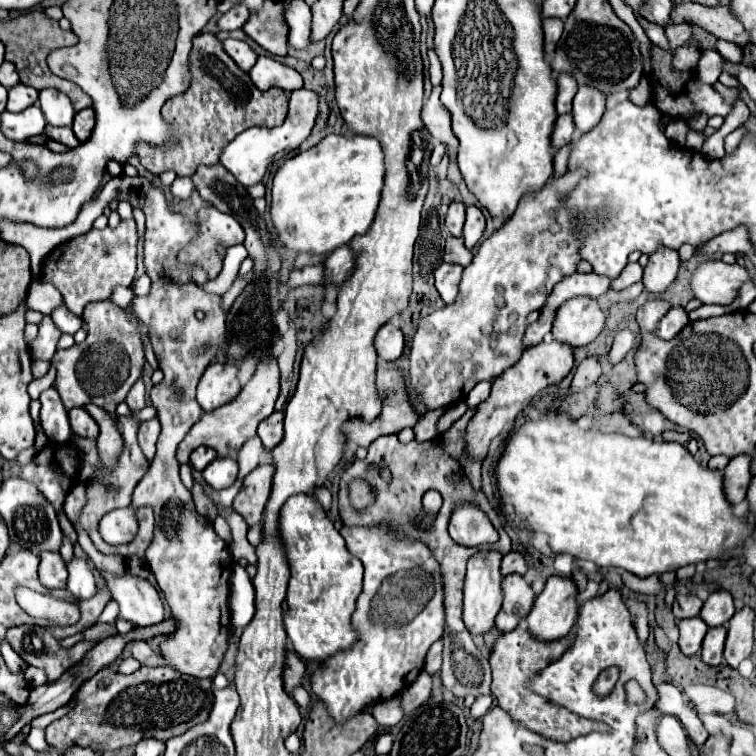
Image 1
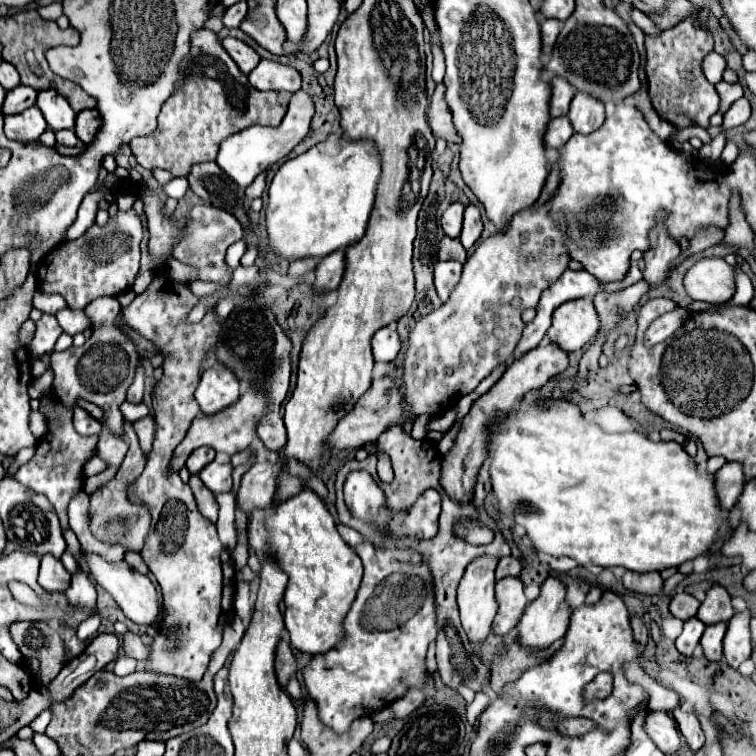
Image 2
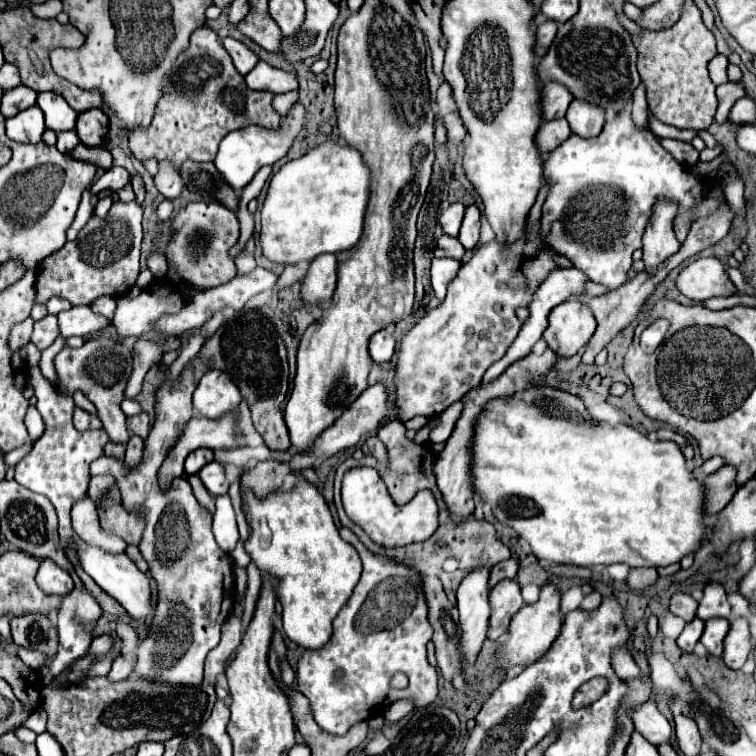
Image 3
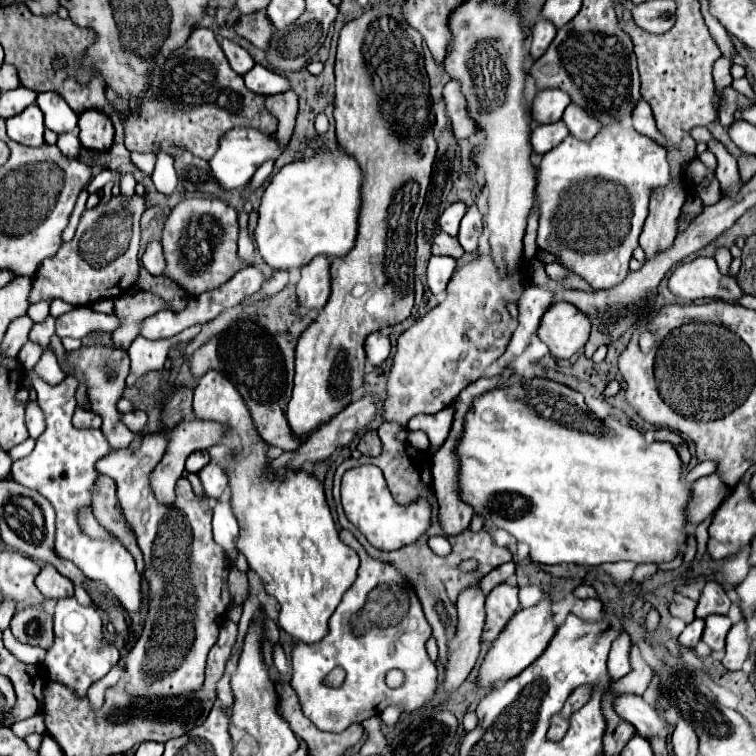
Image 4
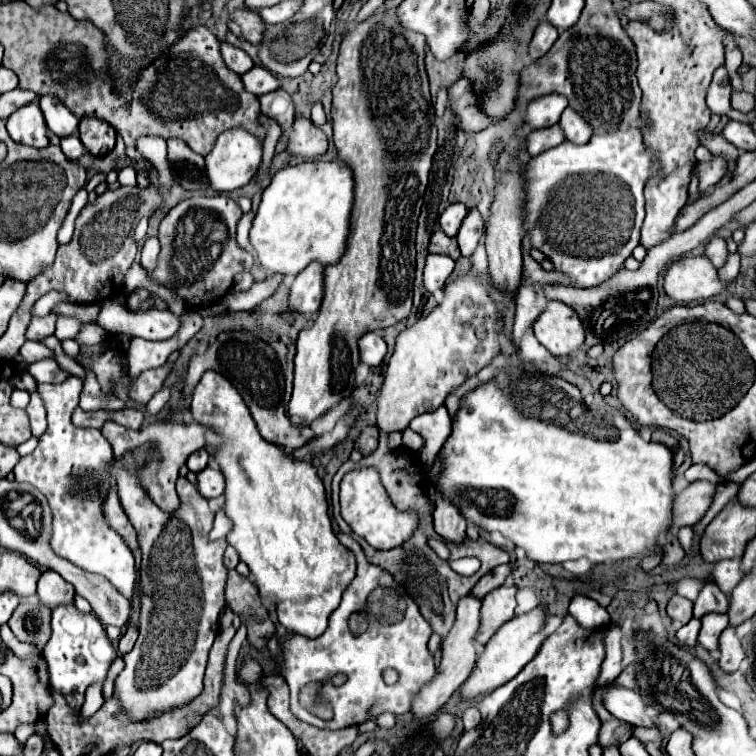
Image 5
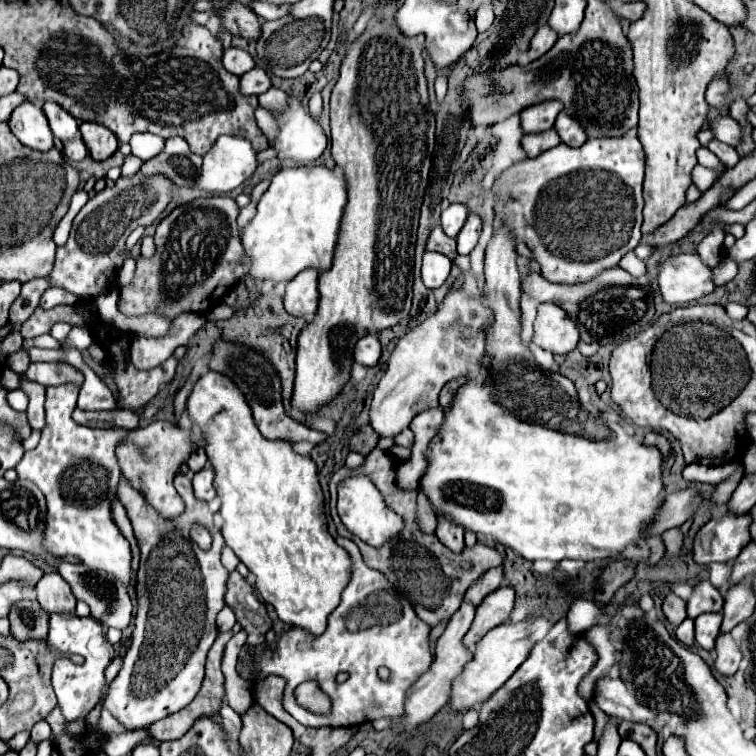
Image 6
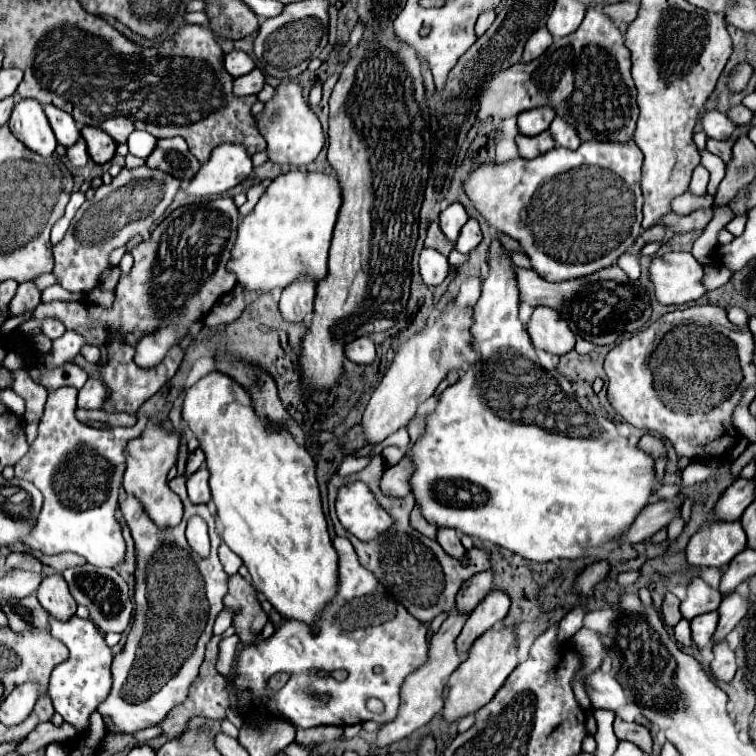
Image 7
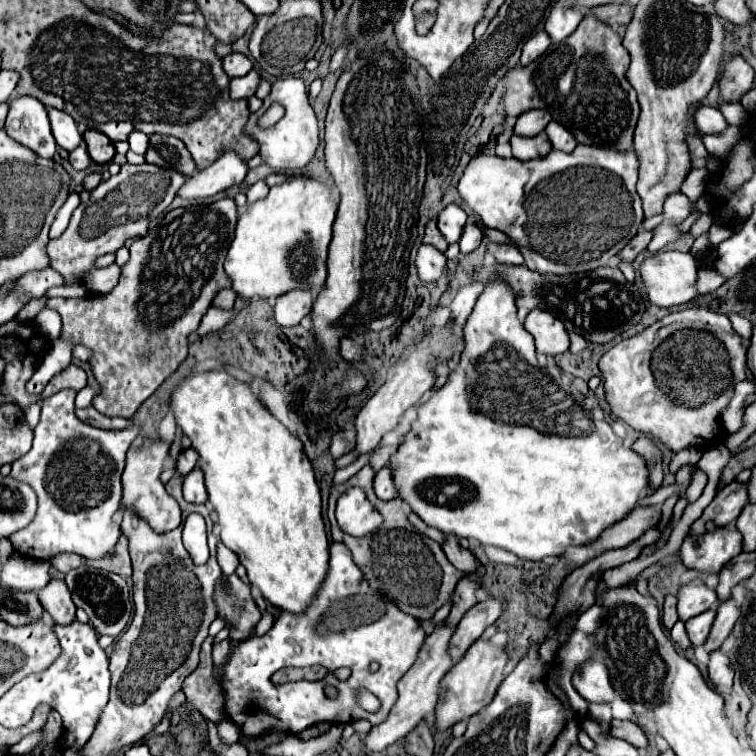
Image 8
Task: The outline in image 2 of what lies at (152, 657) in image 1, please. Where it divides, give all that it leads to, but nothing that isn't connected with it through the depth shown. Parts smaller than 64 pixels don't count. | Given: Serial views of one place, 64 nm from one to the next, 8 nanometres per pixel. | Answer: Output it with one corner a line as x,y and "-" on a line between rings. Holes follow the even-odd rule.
126,632
122,636
122,650
124,650
126,656
136,658
140,664
146,660
146,646
142,644
140,636
134,634
134,632

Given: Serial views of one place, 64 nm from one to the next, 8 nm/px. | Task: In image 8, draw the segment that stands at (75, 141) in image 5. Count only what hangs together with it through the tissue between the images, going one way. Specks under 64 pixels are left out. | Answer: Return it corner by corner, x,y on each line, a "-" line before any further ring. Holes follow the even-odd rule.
80,142
80,146
78,146
74,152
70,152
70,164
72,164
76,170
86,170
90,162
92,162
92,158
90,158
90,154
88,154
88,150
86,150
86,144

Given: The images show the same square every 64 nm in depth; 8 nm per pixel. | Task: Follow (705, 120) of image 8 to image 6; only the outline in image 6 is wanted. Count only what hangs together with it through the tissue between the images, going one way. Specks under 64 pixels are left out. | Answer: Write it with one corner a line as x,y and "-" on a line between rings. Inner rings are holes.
718,114
716,118
708,120
708,128
714,132
714,138
720,140
720,142
726,142
730,146
736,146
740,142
742,130
740,130
738,122
734,118
730,118
730,116

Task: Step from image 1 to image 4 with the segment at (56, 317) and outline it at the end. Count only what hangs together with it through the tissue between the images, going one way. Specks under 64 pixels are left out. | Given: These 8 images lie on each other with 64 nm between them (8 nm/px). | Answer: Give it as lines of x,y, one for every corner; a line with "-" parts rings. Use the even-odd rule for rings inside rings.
84,306
84,308
74,308
72,312
66,312
60,318
56,318
56,336
84,338
92,330
114,332
118,326
120,326
120,318
116,316
116,312
102,314
102,312
94,312
90,306

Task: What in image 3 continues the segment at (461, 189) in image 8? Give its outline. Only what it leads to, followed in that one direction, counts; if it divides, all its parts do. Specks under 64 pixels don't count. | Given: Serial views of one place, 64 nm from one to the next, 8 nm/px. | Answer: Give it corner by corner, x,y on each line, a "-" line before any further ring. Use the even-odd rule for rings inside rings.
626,114
608,120
602,132
594,138
580,138
572,134
568,140
564,140
544,160
544,180
550,184
540,220
544,242
556,254
566,256
574,268
588,276
588,280
602,284
610,290
626,282
626,274
632,266
632,252
642,246
642,234
656,198
664,196
676,200
680,204
680,212
696,208
696,218
712,214
712,210
716,210
720,202
724,202
724,196
718,200
708,198
704,178
674,160
672,154
658,144
656,136
650,134
650,130
638,130
632,118

